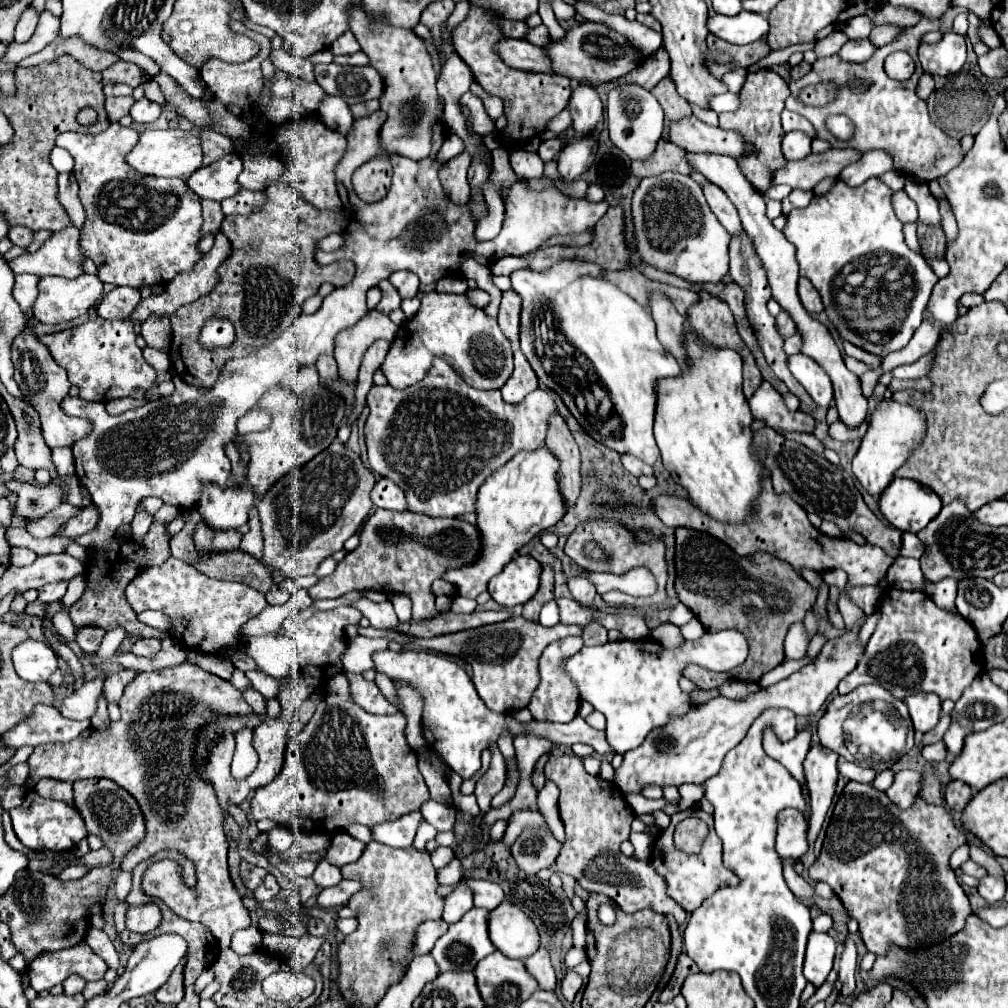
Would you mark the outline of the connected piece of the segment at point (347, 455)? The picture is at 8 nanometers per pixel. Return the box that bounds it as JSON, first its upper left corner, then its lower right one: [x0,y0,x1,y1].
[258,441,376,579]

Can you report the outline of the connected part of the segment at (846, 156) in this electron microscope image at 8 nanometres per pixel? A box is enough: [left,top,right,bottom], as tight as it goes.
[772,149,860,189]

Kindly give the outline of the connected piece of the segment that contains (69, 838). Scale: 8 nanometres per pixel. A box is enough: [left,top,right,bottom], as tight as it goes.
[10,789,88,851]

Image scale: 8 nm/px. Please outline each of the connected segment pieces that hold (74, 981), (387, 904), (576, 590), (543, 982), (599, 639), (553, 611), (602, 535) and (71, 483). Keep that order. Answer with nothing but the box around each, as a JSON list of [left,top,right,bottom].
[[62,975,86,997],[338,841,444,1007],[568,577,596,607],[524,947,556,989],[582,621,608,645],[540,601,560,627],[564,519,668,607],[66,475,92,509]]

